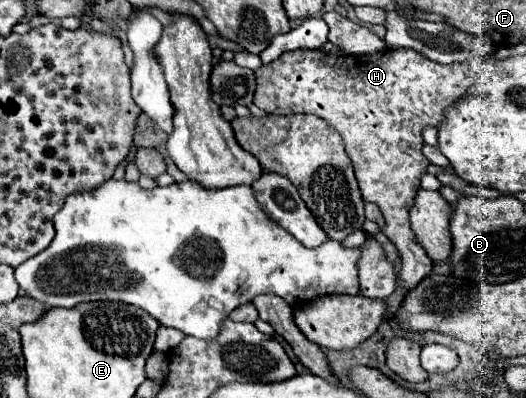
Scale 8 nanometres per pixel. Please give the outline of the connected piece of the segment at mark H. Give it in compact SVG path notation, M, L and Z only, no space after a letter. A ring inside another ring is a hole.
M406 48L382 50L366 56L328 56L318 50L294 50L286 52L276 62L256 70L258 88L254 94L254 104L258 108L270 114L314 114L318 118L324 118L342 136L344 150L354 162L354 172L358 178L362 198L366 202L374 202L380 208L386 220L384 234L400 250L402 268L398 272L398 278L408 290L416 288L432 272L432 260L426 256L424 248L414 242L408 222L408 212L414 204L416 190L420 188L420 178L426 174L426 168L430 164L422 154L424 140L420 136L420 130L424 126L442 124L444 108L458 100L474 82L474 78L466 74L466 64L444 66Z

